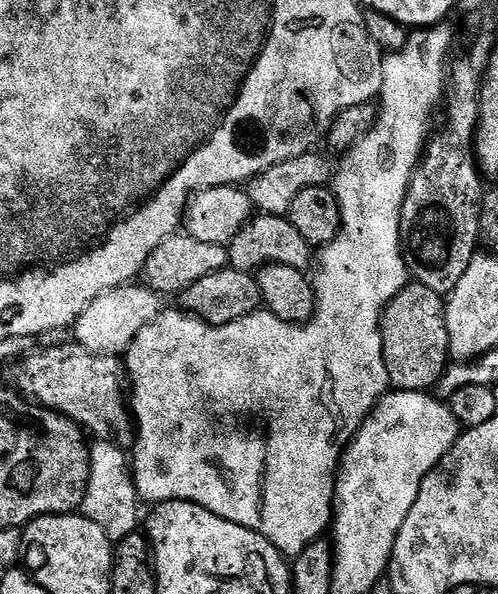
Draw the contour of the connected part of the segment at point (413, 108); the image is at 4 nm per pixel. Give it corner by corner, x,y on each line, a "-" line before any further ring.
441,23
431,27
420,27
415,31
409,32
408,42
404,44
403,49
397,49
389,52
382,63
382,87
378,98
378,112
375,121
372,122
367,133
363,137
357,139
356,144
351,149
343,154
345,165
339,166
338,172
334,177
334,192
338,203
340,204
340,233
331,241
330,244
323,246
318,253
318,264
314,269
314,288
316,290
316,315
310,320
305,321
303,325
291,325
289,321
284,321
281,317
275,317
273,313
267,311
257,311
251,313
248,317
238,319
234,323
226,323
225,325
208,325
201,321
199,317
185,311
183,308
175,307
176,309
165,308
162,312
150,322
150,324
142,327
142,331
138,331
138,335
130,343
130,347
126,350
126,368
130,378
130,408
134,418
134,448
130,453
132,466
132,474
135,477
139,500
146,503
159,503
162,501
189,501
198,507
206,507
206,511
210,511
214,515
218,515
222,519
230,519
230,523
238,523
242,527
246,527
250,531
254,531
258,535
262,535
270,543
274,543
274,547
278,547
278,551
284,554
285,558
295,559
302,551
306,551
306,547
310,547
310,543
321,540
325,536
326,530
331,526
334,516
334,502
336,500
336,470
340,467
340,459
344,456
344,450
348,448
349,441
356,436
358,430
362,427
365,419
372,414
372,408
383,399
384,394
389,392
390,382
388,372
386,371
386,359
384,358
384,348
382,347
382,335
380,334
380,321
384,317
385,307
392,302
394,295
398,295
410,283
410,274
406,263
404,262
404,253
400,250
400,216
402,215
402,207
406,199
406,191
410,187
410,179
414,175
416,166
419,165
421,156
424,152
426,142
430,137
430,130
433,128
432,116
436,113
436,108
441,108
442,102
446,97
446,82
450,76
450,57
448,61
448,52
452,49
452,29
448,23

